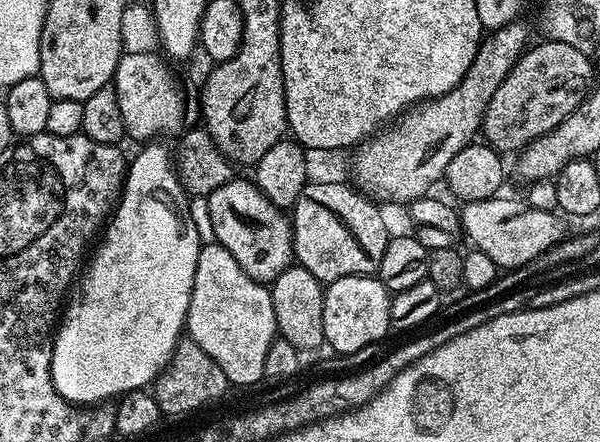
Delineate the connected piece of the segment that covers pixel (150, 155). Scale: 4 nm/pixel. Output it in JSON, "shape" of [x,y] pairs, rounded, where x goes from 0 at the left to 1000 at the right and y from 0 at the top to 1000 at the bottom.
{"shape":[[[242,326],[235,342],[213,369],[208,389],[208,419],[202,425],[202,446],[180,495],[178,509],[172,520],[172,536],[167,541],[168,559],[162,568],[157,563],[152,575],[152,590],[140,613],[135,638],[135,667],[128,683],[117,681],[107,695],[105,717],[92,749],[88,769],[88,812],[85,814],[85,846],[92,878],[103,896],[123,914],[148,914],[142,910],[168,910],[173,900],[187,903],[190,896],[200,896],[218,887],[220,882],[240,882],[260,857],[262,848],[273,837],[277,821],[282,819],[283,803],[288,801],[290,785],[302,769],[308,747],[308,717],[318,688],[318,652],[325,643],[325,597],[332,588],[337,548],[332,525],[327,523],[325,505],[318,498],[315,477],[317,441],[307,421],[302,419],[302,405],[295,400],[295,387],[285,373],[285,348],[273,339],[268,326]]]}

